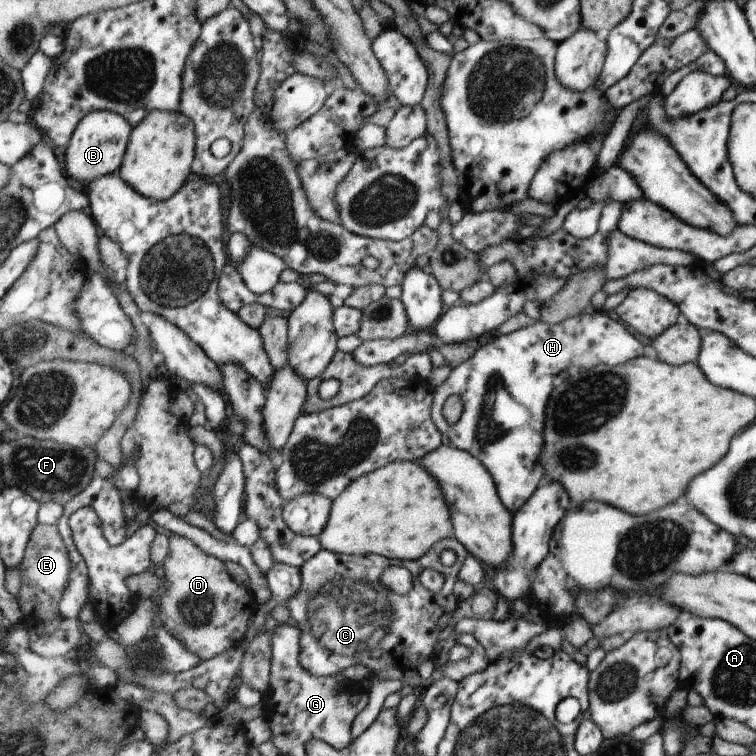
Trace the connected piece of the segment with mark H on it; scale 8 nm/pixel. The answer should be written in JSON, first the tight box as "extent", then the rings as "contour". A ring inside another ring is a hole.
{"extent":[432,309,648,514],"contour":[[[588,309],[573,317],[567,317],[559,324],[532,321],[523,328],[497,335],[491,342],[480,346],[469,360],[450,370],[443,383],[433,389],[432,420],[436,428],[445,433],[451,445],[471,453],[484,465],[495,482],[496,494],[501,504],[511,514],[515,514],[531,498],[535,488],[543,480],[541,476],[544,470],[537,462],[537,454],[543,444],[543,408],[553,388],[553,378],[571,364],[577,364],[577,370],[593,368],[598,364],[619,366],[647,352],[648,347],[640,337],[622,321],[612,320],[607,312],[602,310]],[[513,402],[525,410],[519,412]]]}

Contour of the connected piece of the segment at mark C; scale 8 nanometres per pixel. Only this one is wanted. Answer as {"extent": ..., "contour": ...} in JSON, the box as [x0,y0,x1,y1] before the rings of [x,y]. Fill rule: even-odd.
{"extent":[282,538,467,676],"contour":[[[454,538],[441,540],[417,560],[400,563],[377,554],[347,555],[320,548],[298,568],[301,586],[282,604],[289,610],[290,622],[300,629],[300,664],[313,676],[329,676],[354,663],[374,673],[387,666],[395,666],[401,671],[413,670],[423,660],[432,659],[439,632],[454,623],[457,600],[452,588],[467,555],[463,545]],[[444,550],[451,550],[455,556],[456,561],[451,566],[439,562]],[[398,563],[414,577],[413,588],[403,596],[386,591],[379,576],[381,570]],[[425,566],[434,567],[444,576],[437,592],[429,592],[417,580]]]}

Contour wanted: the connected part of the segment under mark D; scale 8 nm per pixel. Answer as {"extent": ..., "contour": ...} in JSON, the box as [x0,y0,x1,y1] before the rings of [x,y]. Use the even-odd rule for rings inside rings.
{"extent":[159,534,261,661],"contour":[[[169,534],[169,537],[170,552],[163,564],[169,586],[160,600],[159,621],[189,652],[197,654],[201,661],[211,660],[241,645],[261,603],[257,603],[249,587],[233,580],[219,558],[203,552],[189,538],[177,534]]]}

